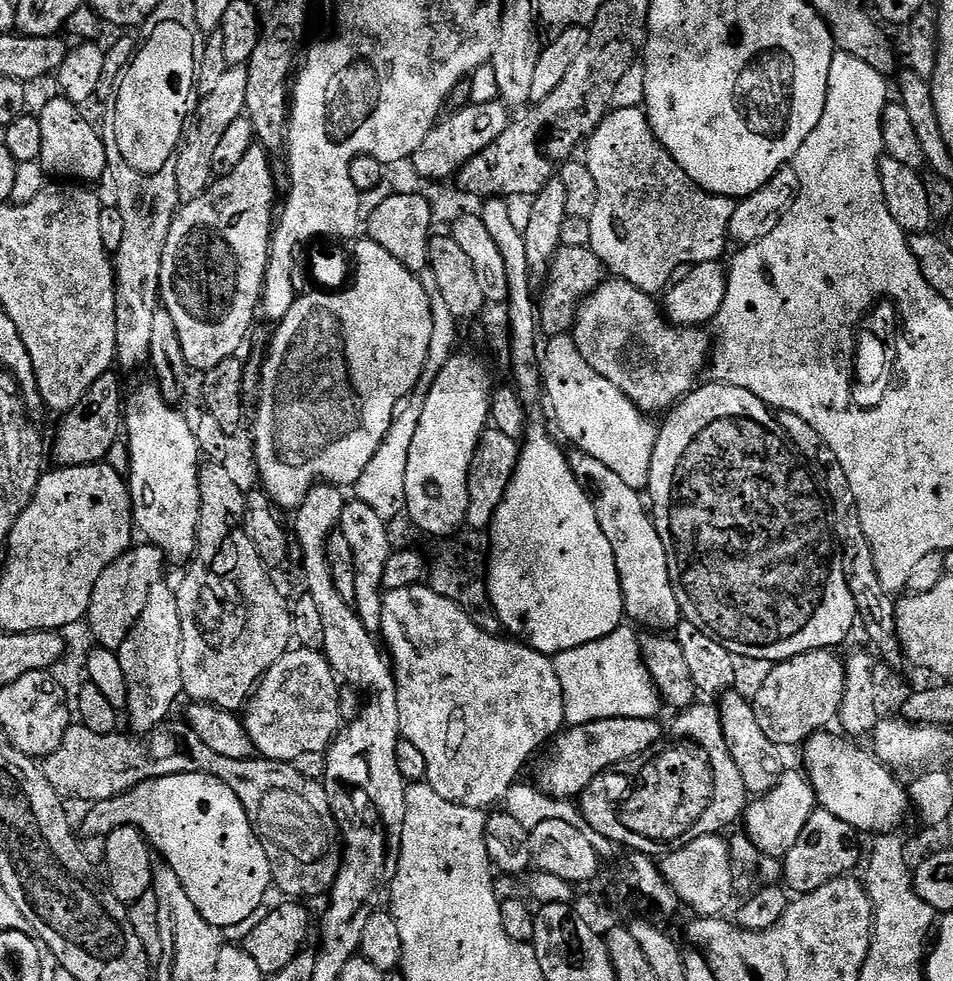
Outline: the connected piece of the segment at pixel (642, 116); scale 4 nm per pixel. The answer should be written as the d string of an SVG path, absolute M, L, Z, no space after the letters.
M643 107L609 111L588 137L587 148L586 163L598 186L598 202L588 217L590 247L613 277L638 286L638 290L643 292L657 294L660 291L663 293L681 270L721 259L724 247L730 244L728 227L730 218L734 218L737 201L726 196L715 196L713 192L703 192L656 141Z

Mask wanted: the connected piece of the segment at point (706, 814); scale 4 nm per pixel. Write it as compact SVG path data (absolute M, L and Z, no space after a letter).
M697 702L691 708L685 708L679 713L680 716L676 720L677 729L682 730L685 738L712 738L708 740L706 752L700 752L706 760L706 770L708 770L708 798L704 802L704 808L700 810L700 814L696 816L696 820L692 822L694 826L694 834L688 834L694 838L702 838L703 836L715 836L723 833L723 828L728 828L732 823L739 821L744 813L746 805L749 803L750 797L746 786L742 786L742 774L738 774L738 766L734 766L734 758L730 758L730 750L726 746L726 738L722 734L722 722L720 721L720 711L717 707L703 702Z

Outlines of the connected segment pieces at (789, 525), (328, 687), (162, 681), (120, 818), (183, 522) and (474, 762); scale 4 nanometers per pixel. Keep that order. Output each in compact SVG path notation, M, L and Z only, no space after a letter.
M707 383L693 388L663 417L664 425L661 423L656 433L656 445L646 489L650 497L651 511L660 512L659 527L672 531L673 541L671 540L668 562L672 569L672 585L678 598L680 615L685 621L701 628L708 636L719 640L732 655L745 655L746 658L779 662L807 652L839 649L839 644L851 634L852 627L857 627L858 617L850 586L846 586L846 578L842 574L842 566L838 559L830 508L822 495L817 477L810 471L809 465L800 453L788 443L788 437L780 431L779 419L774 418L767 404L754 398L750 390L742 390L733 384Z
M296 646L285 652L282 658L278 658L278 662L274 662L274 666L270 666L270 670L266 670L266 674L256 685L255 692L249 696L248 703L242 709L244 730L253 749L263 759L285 762L291 762L301 754L327 753L336 738L336 733L342 727L340 688L342 689L341 681L328 665L323 651L315 652L309 648Z
M167 582L152 584L138 622L116 650L126 682L127 706L124 712L129 716L129 731L133 735L144 735L165 723L174 702L181 697L181 642L182 618L178 618L176 588Z
M195 772L148 780L121 796L97 800L89 808L92 809L84 816L85 837L107 837L109 832L124 824L140 829L149 845L164 855L161 856L163 863L174 870L178 882L182 882L182 890L186 890L186 898L194 902L194 910L206 918L211 928L223 930L247 925L261 911L260 903L268 888L270 892L273 887L270 862L266 850L262 850L262 842L258 842L250 826L250 818L246 818L246 810L242 810L242 802L238 802L238 794L234 794L230 786L218 782L218 778Z
M154 382L142 385L137 392L127 393L126 396L126 415L122 420L122 428L126 433L126 440L128 436L128 472L126 468L126 479L128 482L128 491L132 493L132 523L135 531L144 535L143 539L147 543L152 544L158 551L163 552L169 561L172 560L176 564L183 565L185 562L191 560L192 555L196 553L196 535L198 534L198 522L200 521L200 470L202 467L202 457L200 455L200 447L196 441L196 434L193 425L188 424L186 417L180 413L179 407L169 404L164 395L160 393L160 388Z
M423 583L416 584L413 588L383 593L382 622L380 623L379 635L384 636L383 643L386 645L386 652L390 657L390 664L396 677L400 734L403 739L414 742L414 746L418 746L419 752L422 753L422 758L426 758L426 783L432 787L434 794L438 794L439 797L446 798L446 802L454 802L458 806L488 810L499 805L508 795L512 785L517 783L519 776L516 775L523 770L524 763L540 747L543 749L549 741L559 736L565 727L562 682L558 682L553 657L544 656L533 648L527 648L525 644L519 643L515 639L503 638L504 640L499 640L501 638L499 635L482 631L458 605L442 598L442 594L434 594L434 590Z

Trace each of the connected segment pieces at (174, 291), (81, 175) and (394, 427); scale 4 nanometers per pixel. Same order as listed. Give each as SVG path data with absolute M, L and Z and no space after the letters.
M254 146L246 150L242 162L234 174L221 176L209 184L198 198L187 201L177 211L166 238L166 250L162 254L160 298L162 306L174 318L178 338L182 338L182 354L189 369L203 374L218 366L218 362L233 359L244 344L252 319L258 316L264 294L264 275L268 269L268 250L272 243L276 180L272 177L270 154L266 149Z
M64 97L49 101L37 120L42 133L42 154L39 163L45 173L53 177L94 184L94 181L107 175L110 152L93 126L80 114L81 109Z
M415 396L397 411L382 446L378 446L374 458L370 458L370 466L366 466L362 478L358 478L354 485L355 499L370 506L370 510L374 510L374 514L378 514L378 518L386 522L392 522L399 512L401 515L405 511L406 458L410 458L410 442L414 442L414 430L418 430L418 418L424 405L424 396Z

